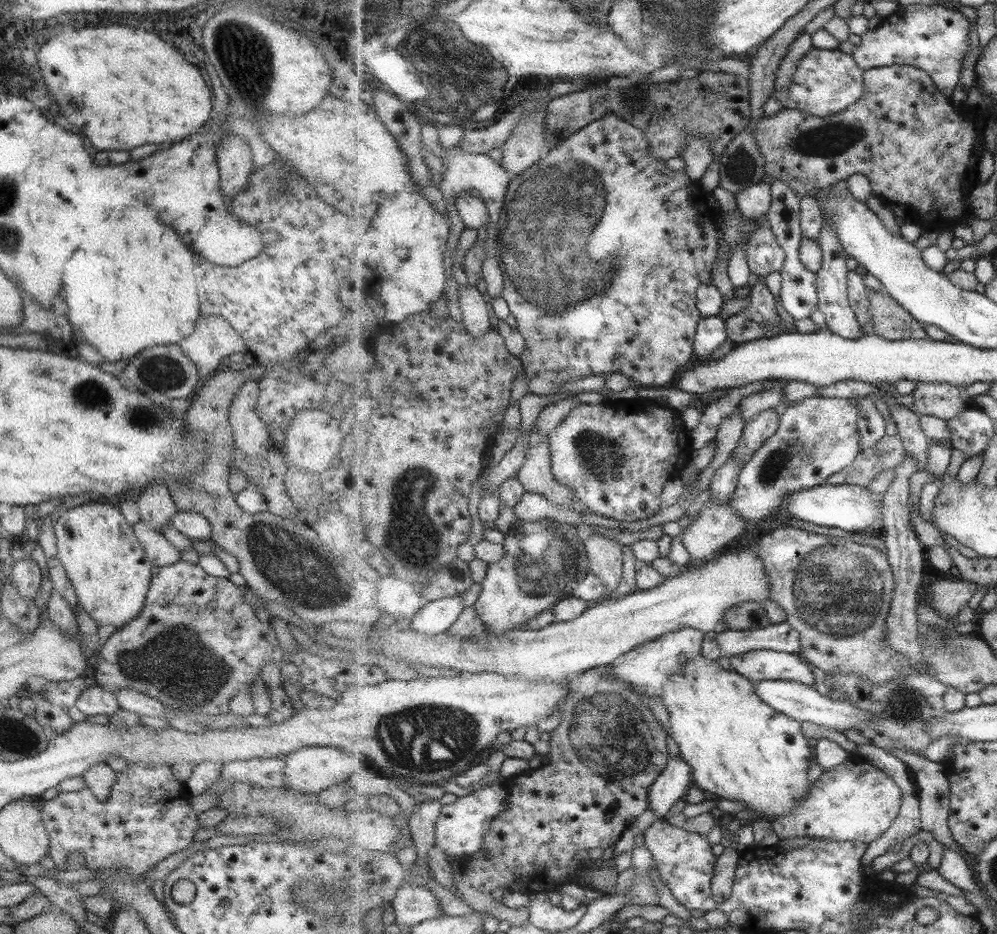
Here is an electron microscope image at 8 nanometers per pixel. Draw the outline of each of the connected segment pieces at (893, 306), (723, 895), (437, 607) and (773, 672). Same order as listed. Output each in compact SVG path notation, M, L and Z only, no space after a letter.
M886 290L871 291L873 334L888 340L925 339L928 332L917 318Z
M728 847L718 857L713 880L713 893L719 903L726 901L734 890L741 856L742 852L738 851L738 849Z
M462 595L456 598L446 598L432 601L422 607L416 616L408 623L412 628L429 635L450 632L451 628L464 614L466 602Z
M762 649L730 658L735 671L754 682L800 681L813 685L812 666L798 653Z

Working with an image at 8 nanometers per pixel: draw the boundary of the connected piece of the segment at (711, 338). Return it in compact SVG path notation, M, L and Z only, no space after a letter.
M722 316L703 317L699 324L699 332L695 342L695 353L700 358L707 358L730 339L727 320Z

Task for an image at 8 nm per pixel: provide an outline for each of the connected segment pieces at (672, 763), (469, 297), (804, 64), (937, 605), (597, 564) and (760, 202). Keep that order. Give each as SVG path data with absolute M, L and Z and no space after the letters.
M683 754L671 757L666 770L658 777L651 793L652 812L656 812L659 819L665 816L685 799L690 788L695 786L695 770Z
M467 284L460 290L460 308L463 321L466 322L470 334L474 337L486 336L492 329L492 314L484 293L478 287Z
M814 48L806 58L798 62L798 72L792 76L789 89L776 88L773 97L785 109L797 109L816 117L834 117L846 113L850 107L858 105L866 94L866 70L862 68L852 51L824 50Z
M960 577L960 580L936 580L930 584L929 606L936 610L936 613L947 620L947 618L957 617L962 607L968 606L972 596L976 596L978 584L976 582L966 581Z
M594 536L588 537L587 550L591 573L603 578L602 582L608 586L607 597L612 596L625 575L624 546L605 536Z
M765 180L751 188L742 190L736 197L738 208L750 220L758 221L766 217L773 205L773 186Z

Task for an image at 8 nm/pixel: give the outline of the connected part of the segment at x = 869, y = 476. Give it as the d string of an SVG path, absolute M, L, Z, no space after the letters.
M899 433L892 436L886 434L886 436L880 440L880 444L876 444L874 448L864 449L860 453L860 456L858 456L858 460L854 465L844 470L844 472L835 474L833 477L830 477L828 484L835 485L846 483L852 485L854 482L856 482L860 486L870 488L874 482L874 479L878 475L892 473L902 464L902 462L904 462L904 459L907 456L907 448L901 435Z

